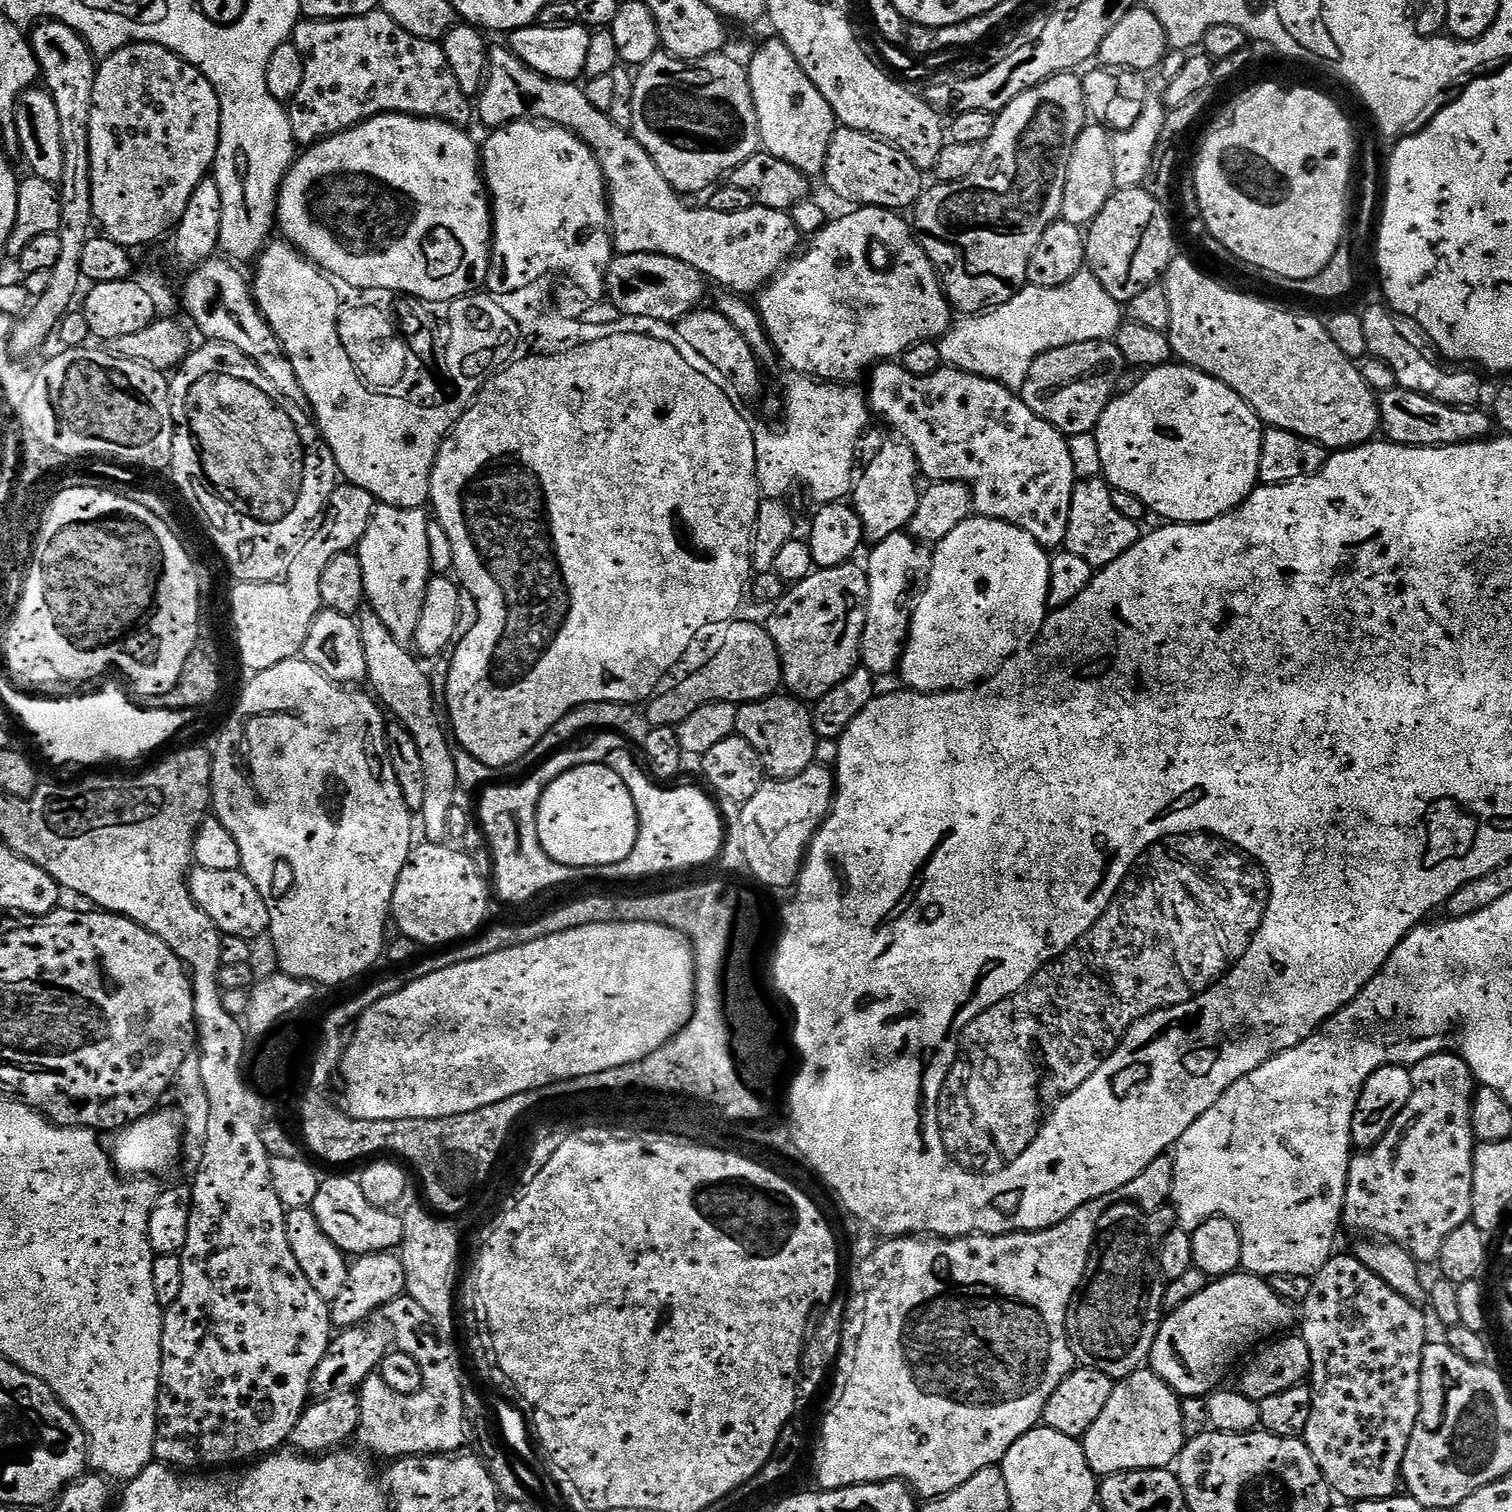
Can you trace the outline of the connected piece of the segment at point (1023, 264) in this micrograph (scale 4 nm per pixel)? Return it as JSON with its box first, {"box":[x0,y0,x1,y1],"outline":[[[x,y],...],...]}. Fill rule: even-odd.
{"box":[914,72,1090,314],"outline":[[[1058,72],[1054,78],[1026,90],[1026,94],[1018,94],[1014,102],[1010,102],[997,115],[994,122],[994,134],[985,142],[982,163],[970,178],[962,178],[962,182],[950,182],[942,184],[933,183],[933,188],[921,191],[920,199],[914,205],[916,212],[916,224],[914,220],[914,235],[919,240],[922,250],[930,258],[930,262],[936,268],[941,284],[944,285],[944,295],[948,297],[949,304],[960,314],[980,314],[985,310],[996,308],[1000,304],[1010,302],[1025,285],[1028,284],[1028,271],[1030,270],[1030,258],[1038,246],[1042,234],[1056,220],[1061,219],[1063,210],[1063,195],[1066,194],[1067,170],[1070,166],[1071,154],[1082,134],[1085,125],[1089,123],[1090,113],[1087,100],[1083,94],[1083,82],[1076,72]]]}

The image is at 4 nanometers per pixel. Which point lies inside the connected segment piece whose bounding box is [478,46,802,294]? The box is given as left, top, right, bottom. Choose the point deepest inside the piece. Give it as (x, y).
(743, 250)

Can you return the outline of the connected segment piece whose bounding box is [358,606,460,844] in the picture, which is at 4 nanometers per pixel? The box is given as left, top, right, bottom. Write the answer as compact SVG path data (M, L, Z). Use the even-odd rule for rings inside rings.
M371 606L360 609L358 623L362 634L362 650L366 654L367 683L372 684L371 691L375 699L389 713L392 711L396 715L393 716L395 723L410 730L410 738L414 738L422 753L426 795L418 820L424 823L423 839L430 844L443 844L449 839L450 825L454 820L452 807L456 804L456 783L460 780L460 772L456 769L456 756L452 753L453 741L445 725L444 728L440 725L440 716L436 713L436 692L432 689L432 680L424 673L423 666L419 664L421 661L411 651L408 653L404 649L407 648L405 641L394 638L394 634L382 626L382 618L378 618Z

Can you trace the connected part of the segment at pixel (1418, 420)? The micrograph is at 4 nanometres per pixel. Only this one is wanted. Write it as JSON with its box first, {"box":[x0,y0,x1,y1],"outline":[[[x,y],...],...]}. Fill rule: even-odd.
{"box":[1379,386,1494,448],"outline":[[[1399,386],[1389,392],[1379,393],[1380,401],[1380,426],[1383,435],[1391,443],[1405,444],[1411,448],[1441,448],[1451,444],[1469,444],[1475,440],[1491,437],[1494,432],[1494,421],[1487,411],[1480,412],[1479,407],[1455,408],[1442,402],[1434,402],[1434,398],[1426,398],[1422,394],[1414,394],[1410,390]]]}

